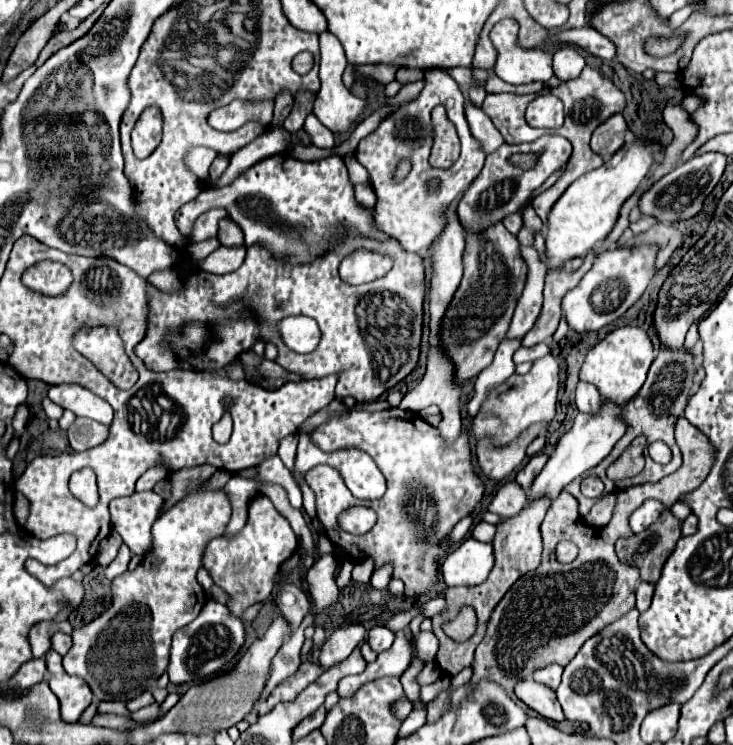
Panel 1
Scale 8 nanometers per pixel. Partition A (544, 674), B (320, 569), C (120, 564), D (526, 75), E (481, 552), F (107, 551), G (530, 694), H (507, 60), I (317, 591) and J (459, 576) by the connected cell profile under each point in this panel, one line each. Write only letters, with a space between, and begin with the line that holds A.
A
B I
C
D H
E J
F
G

